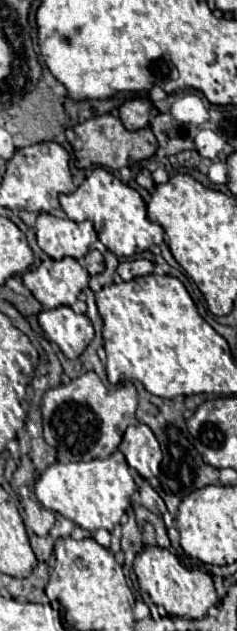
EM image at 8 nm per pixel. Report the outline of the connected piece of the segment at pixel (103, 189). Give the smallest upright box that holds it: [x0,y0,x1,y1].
[60,167,164,257]

